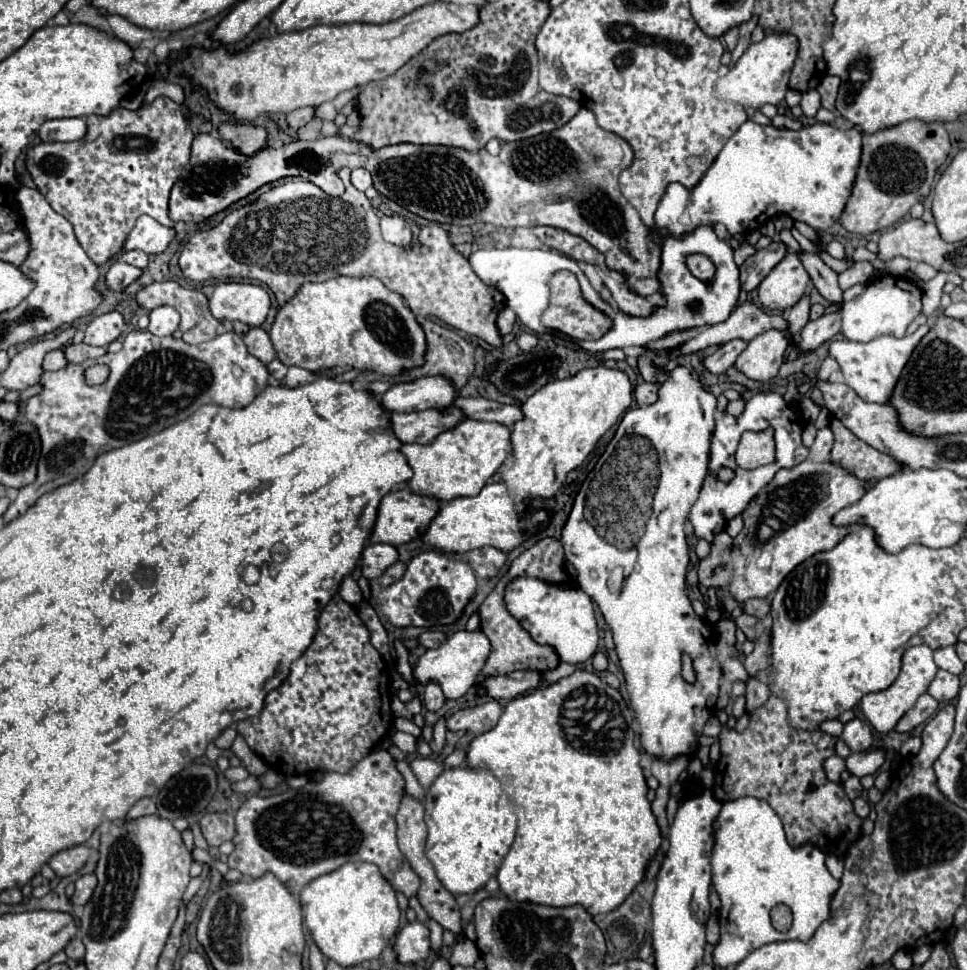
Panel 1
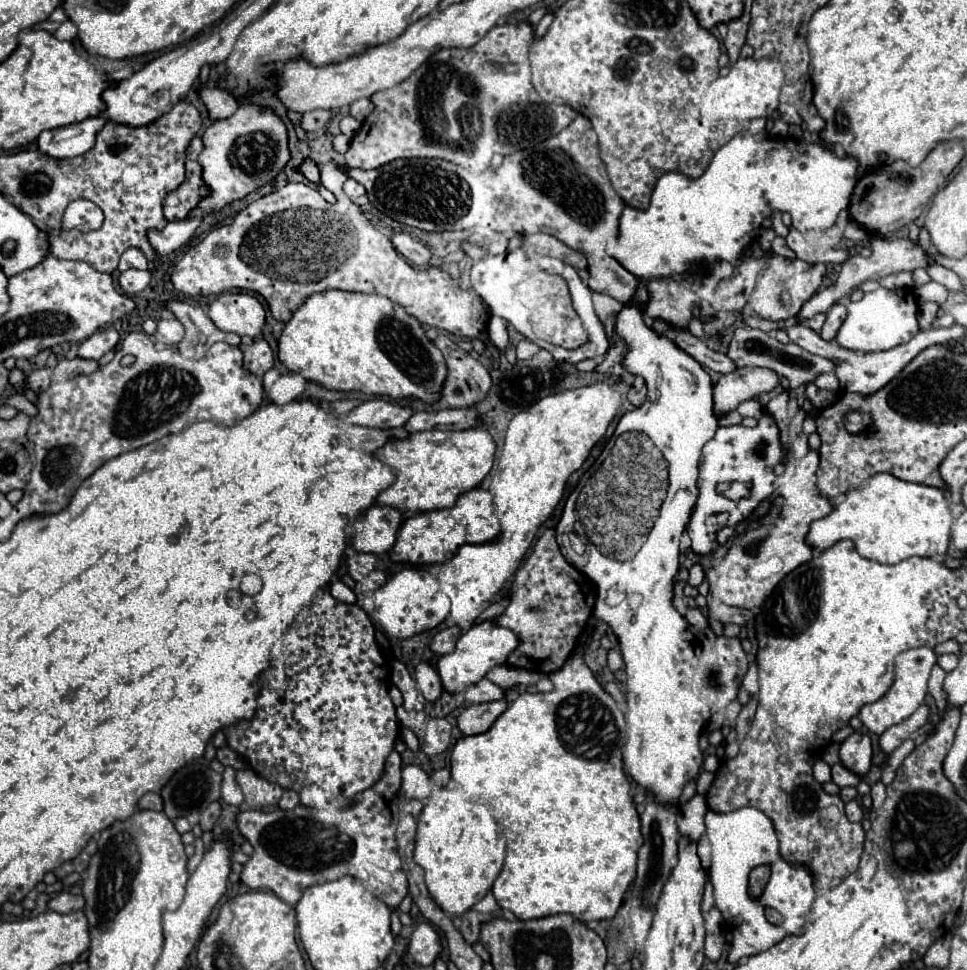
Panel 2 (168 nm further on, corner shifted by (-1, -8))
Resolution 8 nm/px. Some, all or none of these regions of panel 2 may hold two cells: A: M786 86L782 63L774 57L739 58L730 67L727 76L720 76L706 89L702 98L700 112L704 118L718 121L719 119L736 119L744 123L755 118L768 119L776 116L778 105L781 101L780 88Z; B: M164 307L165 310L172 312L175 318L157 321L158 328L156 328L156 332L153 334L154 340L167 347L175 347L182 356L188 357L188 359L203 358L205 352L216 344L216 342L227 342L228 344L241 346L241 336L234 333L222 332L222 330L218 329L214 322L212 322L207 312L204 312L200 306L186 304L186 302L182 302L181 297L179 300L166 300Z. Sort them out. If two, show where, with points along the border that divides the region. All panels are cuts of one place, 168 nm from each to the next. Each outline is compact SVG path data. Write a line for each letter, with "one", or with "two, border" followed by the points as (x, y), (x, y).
A: one
B: two, border (175, 316), (184, 328), (183, 338), (175, 347)

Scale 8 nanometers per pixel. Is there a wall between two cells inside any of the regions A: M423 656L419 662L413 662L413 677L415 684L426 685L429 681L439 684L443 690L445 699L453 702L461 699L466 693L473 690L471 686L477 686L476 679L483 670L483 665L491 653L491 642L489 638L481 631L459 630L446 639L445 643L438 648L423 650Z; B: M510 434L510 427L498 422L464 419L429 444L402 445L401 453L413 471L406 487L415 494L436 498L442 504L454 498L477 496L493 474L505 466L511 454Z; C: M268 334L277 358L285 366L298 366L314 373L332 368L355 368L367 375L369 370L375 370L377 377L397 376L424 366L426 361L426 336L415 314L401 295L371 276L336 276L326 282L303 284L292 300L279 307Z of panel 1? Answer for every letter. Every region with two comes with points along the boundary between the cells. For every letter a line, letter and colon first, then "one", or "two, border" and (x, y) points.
A: one
B: one
C: one

